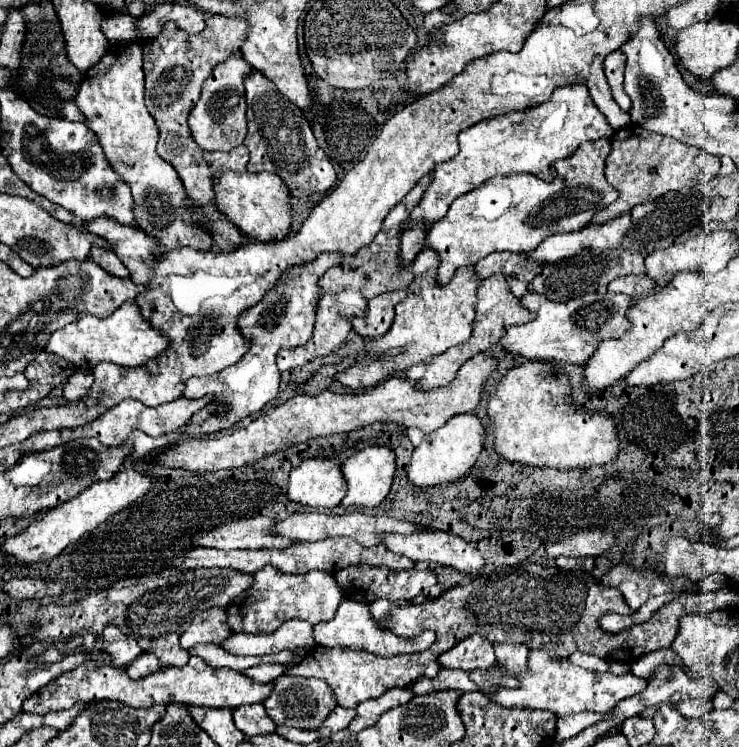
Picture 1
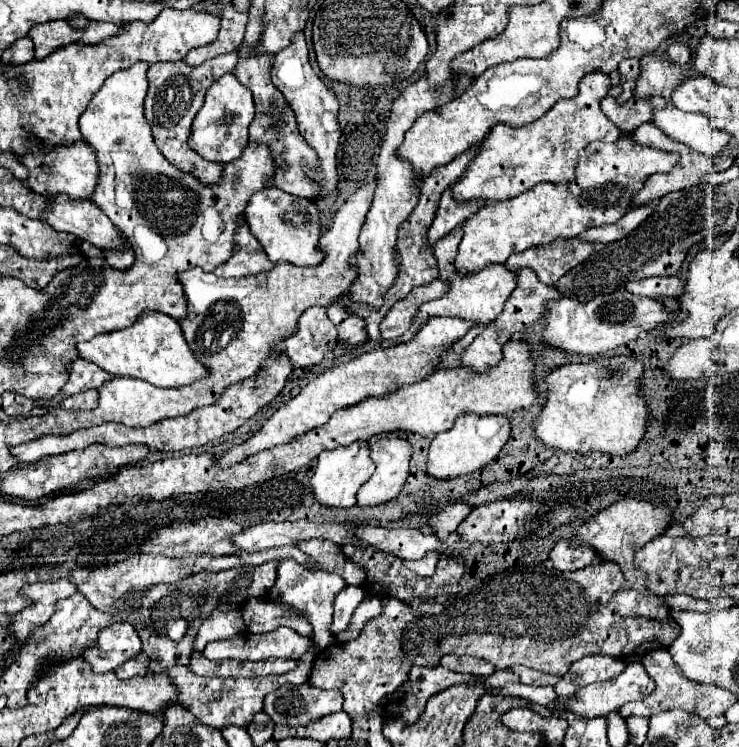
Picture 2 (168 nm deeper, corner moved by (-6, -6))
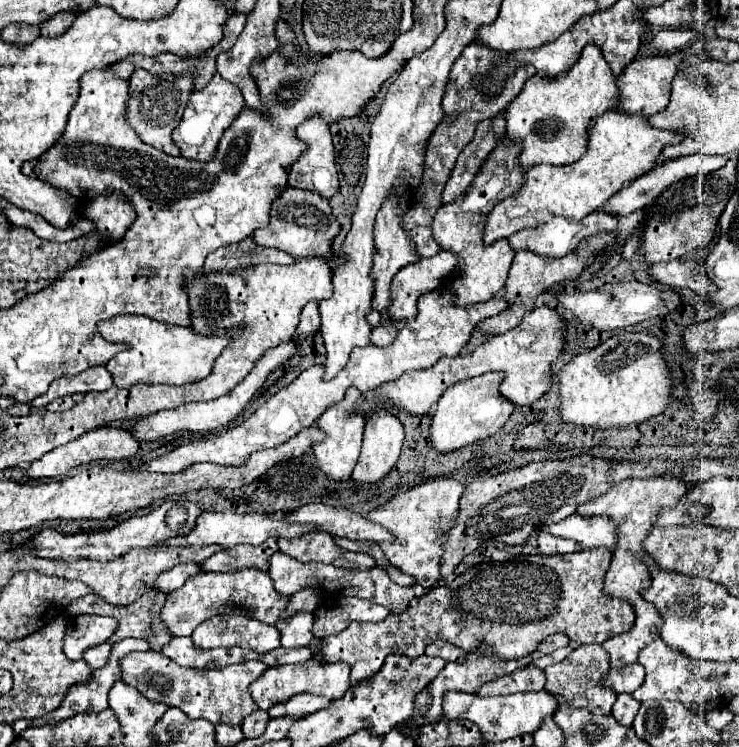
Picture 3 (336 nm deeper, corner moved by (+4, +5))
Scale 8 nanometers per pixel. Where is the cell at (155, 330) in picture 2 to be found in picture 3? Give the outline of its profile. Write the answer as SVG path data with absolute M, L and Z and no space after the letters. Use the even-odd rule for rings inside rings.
M114 316L98 322L98 332L104 340L112 344L126 344L106 368L114 378L116 386L126 384L186 384L202 380L210 374L214 360L230 342L228 332L216 332L214 336L198 336L192 328L182 328L168 322L158 322L146 316Z

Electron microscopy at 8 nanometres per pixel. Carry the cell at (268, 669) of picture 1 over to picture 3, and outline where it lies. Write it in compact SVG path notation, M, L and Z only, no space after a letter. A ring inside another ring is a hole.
M134 652L122 658L122 680L134 688L138 688L148 700L154 702L162 702L166 706L176 706L180 708L184 714L188 714L190 718L204 718L212 724L232 724L232 726L240 726L242 720L250 714L256 712L256 704L250 696L250 684L262 676L262 672L266 672L268 666L264 662L242 662L242 664L232 664L232 666L224 666L224 668L214 668L214 670L196 670L196 668L184 668L178 666L174 660L166 658L160 652Z

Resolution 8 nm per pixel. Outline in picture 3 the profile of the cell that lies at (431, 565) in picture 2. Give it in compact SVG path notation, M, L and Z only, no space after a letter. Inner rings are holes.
M450 478L430 480L394 496L388 504L368 514L368 520L374 520L376 524L386 524L386 528L394 534L394 542L380 544L386 558L402 572L414 576L422 588L434 588L440 580L438 564L442 556L442 546L438 544L438 536L444 532L442 524L446 524L446 528L454 524L458 516L458 500L462 494L464 484L456 480Z

